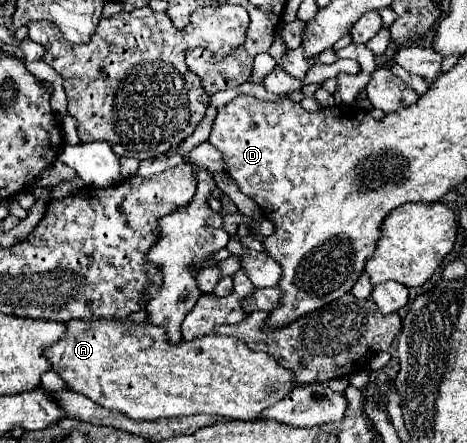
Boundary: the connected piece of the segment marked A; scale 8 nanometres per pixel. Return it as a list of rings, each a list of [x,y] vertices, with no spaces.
[[[69,321],[67,333],[61,341],[45,349],[53,371],[67,381],[71,391],[77,391],[95,403],[125,413],[133,419],[171,419],[189,415],[213,415],[239,421],[263,421],[261,413],[269,405],[283,399],[293,389],[293,371],[287,371],[275,357],[249,351],[249,347],[235,337],[205,335],[193,343],[171,345],[161,327],[149,323],[123,323],[123,321]]]

